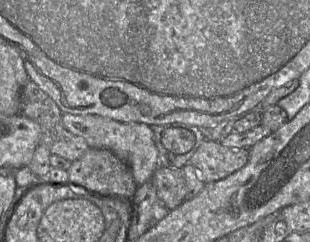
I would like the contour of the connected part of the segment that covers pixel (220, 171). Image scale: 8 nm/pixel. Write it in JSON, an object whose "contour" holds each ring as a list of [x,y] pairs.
{"contour":[[[203,140],[190,158],[189,163],[207,182],[223,179],[247,164],[249,149],[232,149],[220,141]]]}

